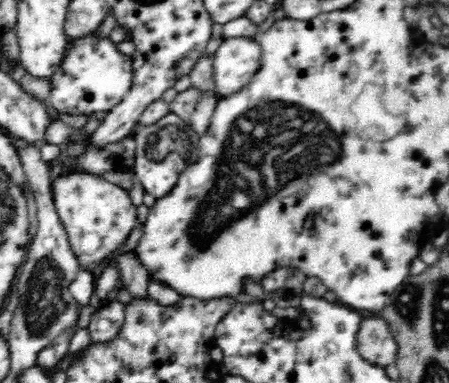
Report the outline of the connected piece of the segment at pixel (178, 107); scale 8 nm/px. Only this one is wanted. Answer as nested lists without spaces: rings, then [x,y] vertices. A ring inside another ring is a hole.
[[[190,87],[175,96],[169,103],[169,110],[184,119],[201,136],[208,128],[216,102],[212,95],[204,95]]]

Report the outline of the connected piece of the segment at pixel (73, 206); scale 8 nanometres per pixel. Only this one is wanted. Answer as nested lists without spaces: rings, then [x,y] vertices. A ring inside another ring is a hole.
[[[77,172],[57,173],[54,179],[54,200],[68,232],[72,250],[83,266],[100,263],[108,254],[112,254],[120,244],[124,244],[138,221],[137,208],[129,192],[98,176]]]

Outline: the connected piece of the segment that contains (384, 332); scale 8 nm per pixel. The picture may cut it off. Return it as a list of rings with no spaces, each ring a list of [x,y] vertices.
[[[380,316],[363,320],[357,334],[356,347],[362,358],[384,367],[394,363],[398,354],[393,332],[387,320]]]

